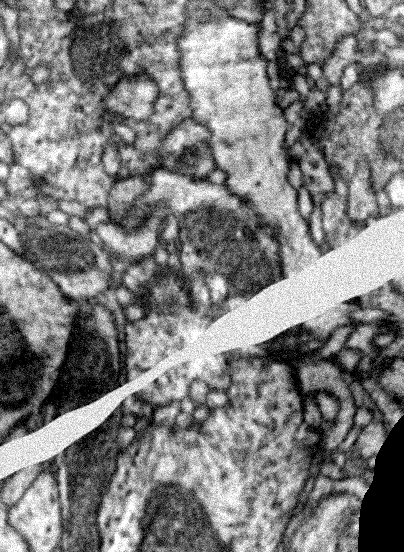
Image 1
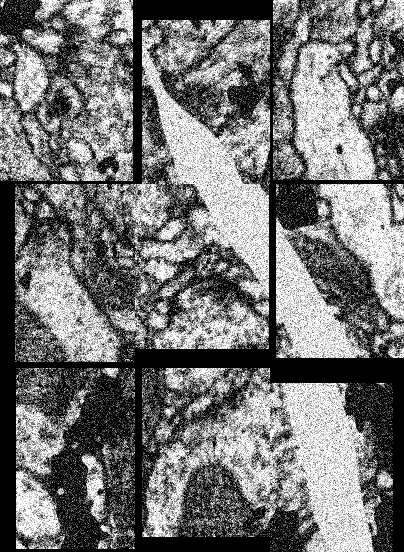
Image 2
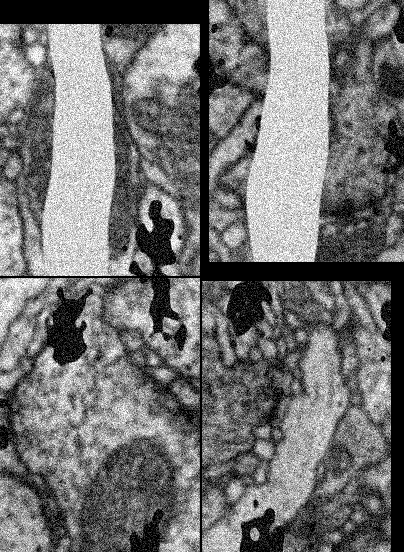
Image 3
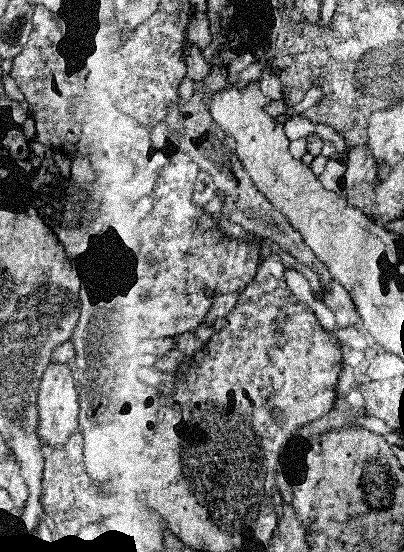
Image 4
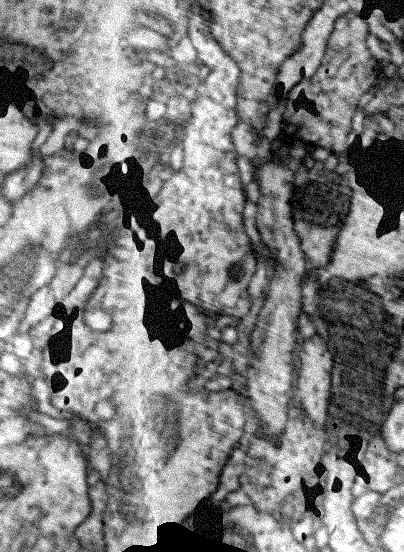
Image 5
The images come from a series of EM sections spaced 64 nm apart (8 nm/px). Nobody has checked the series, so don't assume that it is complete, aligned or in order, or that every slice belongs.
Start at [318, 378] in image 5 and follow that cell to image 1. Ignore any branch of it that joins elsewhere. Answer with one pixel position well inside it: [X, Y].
[37, 517]

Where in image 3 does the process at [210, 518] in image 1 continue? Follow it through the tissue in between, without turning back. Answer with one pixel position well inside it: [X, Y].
[135, 497]

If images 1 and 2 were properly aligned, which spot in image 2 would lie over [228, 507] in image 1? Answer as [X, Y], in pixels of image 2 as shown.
[256, 471]

